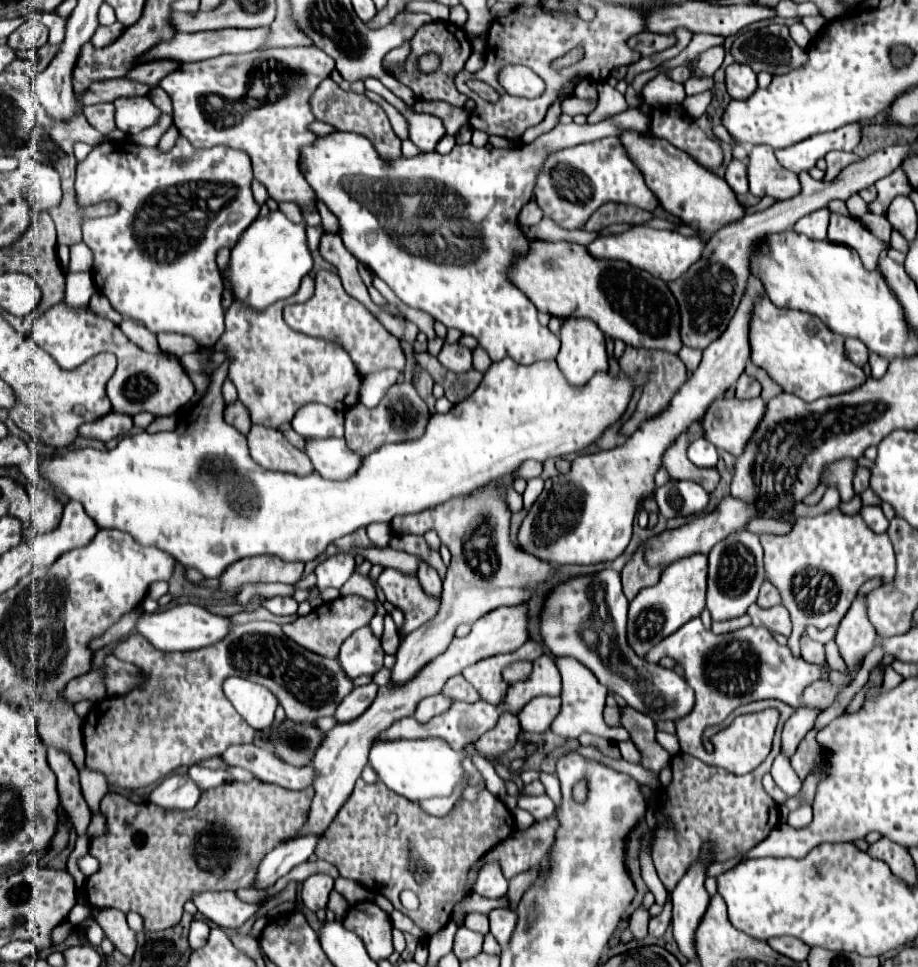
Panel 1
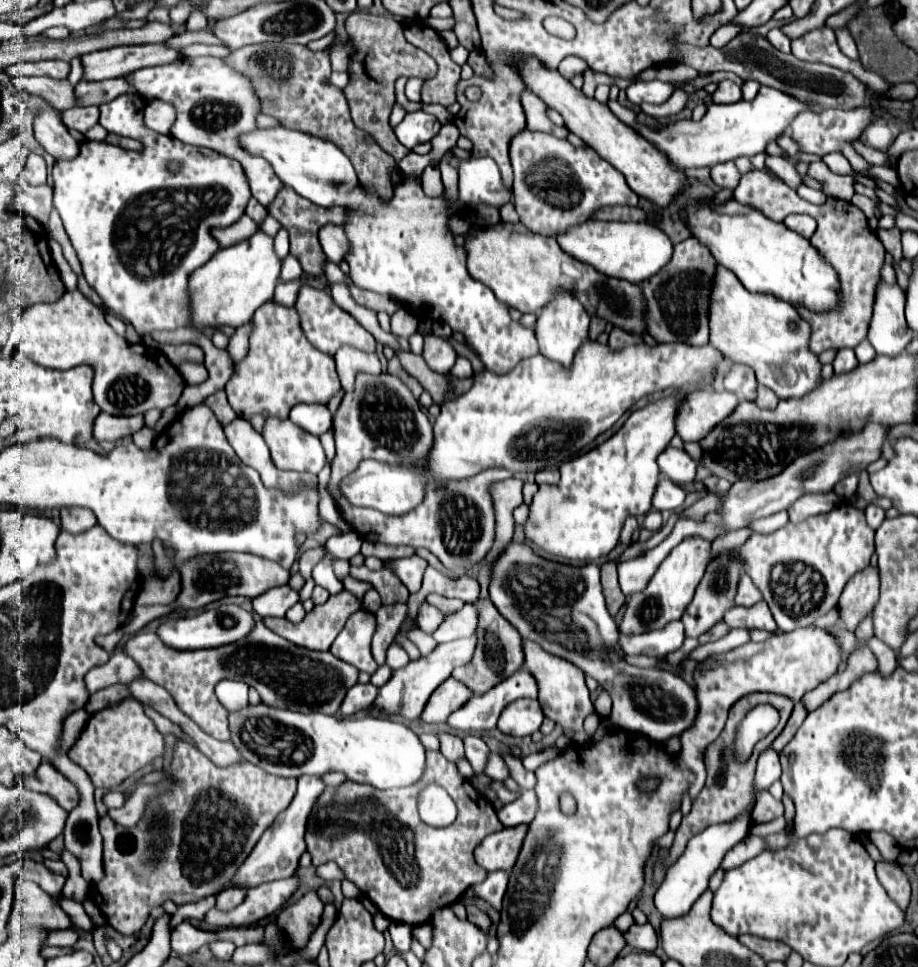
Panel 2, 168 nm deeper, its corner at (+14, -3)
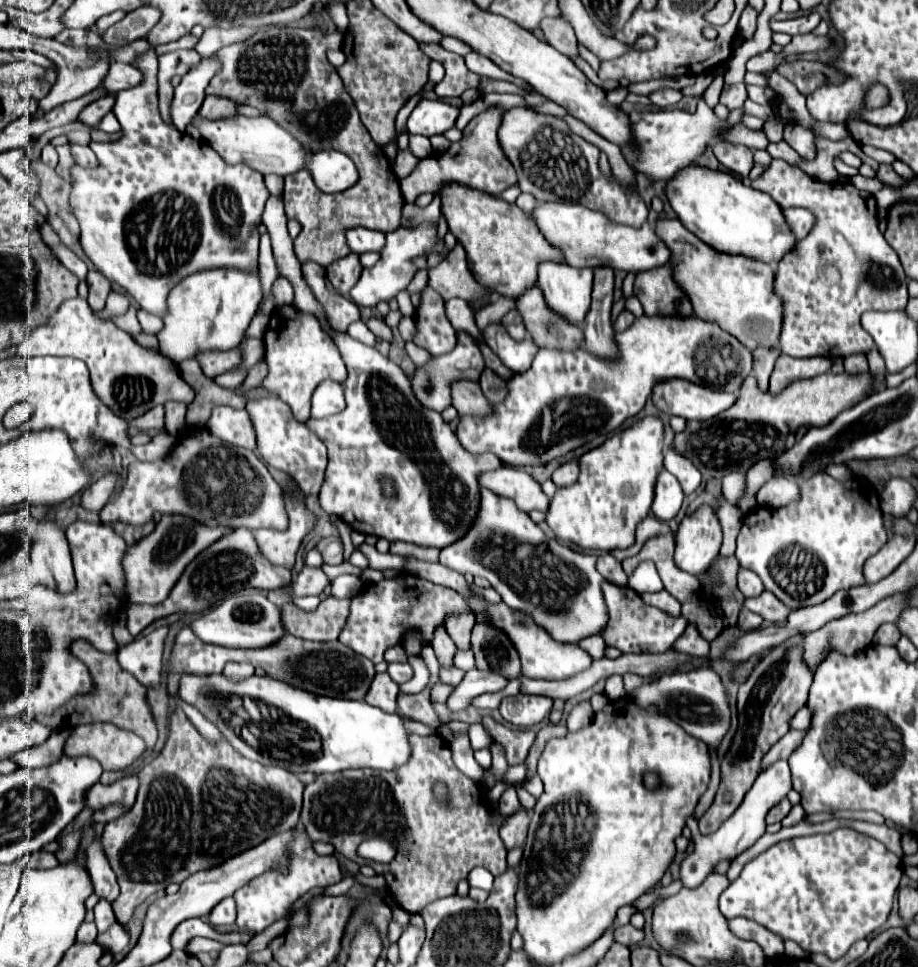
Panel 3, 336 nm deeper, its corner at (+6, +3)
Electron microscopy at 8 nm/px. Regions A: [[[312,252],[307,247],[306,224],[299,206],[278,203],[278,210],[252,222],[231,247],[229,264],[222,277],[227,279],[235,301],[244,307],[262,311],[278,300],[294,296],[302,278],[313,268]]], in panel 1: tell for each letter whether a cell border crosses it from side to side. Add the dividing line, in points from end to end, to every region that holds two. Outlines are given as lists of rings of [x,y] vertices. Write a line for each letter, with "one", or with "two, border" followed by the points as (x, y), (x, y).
A: two, border (278, 210), (282, 211), (295, 223), (304, 224)

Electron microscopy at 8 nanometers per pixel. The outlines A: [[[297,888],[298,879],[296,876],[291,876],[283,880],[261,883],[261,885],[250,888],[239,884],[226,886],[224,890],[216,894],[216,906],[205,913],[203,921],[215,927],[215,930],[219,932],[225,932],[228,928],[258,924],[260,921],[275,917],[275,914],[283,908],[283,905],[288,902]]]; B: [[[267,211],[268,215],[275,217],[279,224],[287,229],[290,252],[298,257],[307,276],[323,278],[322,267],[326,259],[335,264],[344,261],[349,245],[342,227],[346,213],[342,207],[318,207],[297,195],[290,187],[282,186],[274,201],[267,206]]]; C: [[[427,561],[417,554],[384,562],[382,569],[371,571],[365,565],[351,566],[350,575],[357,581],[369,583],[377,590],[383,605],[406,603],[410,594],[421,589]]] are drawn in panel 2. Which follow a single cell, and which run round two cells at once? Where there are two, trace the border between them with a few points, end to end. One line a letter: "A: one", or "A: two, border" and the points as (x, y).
A: two, border (248, 888), (244, 899), (233, 908), (222, 909), (215, 906)
B: two, border (341, 225), (329, 222), (318, 229), (317, 240), (327, 258)
C: two, border (383, 566), (398, 579), (409, 594)

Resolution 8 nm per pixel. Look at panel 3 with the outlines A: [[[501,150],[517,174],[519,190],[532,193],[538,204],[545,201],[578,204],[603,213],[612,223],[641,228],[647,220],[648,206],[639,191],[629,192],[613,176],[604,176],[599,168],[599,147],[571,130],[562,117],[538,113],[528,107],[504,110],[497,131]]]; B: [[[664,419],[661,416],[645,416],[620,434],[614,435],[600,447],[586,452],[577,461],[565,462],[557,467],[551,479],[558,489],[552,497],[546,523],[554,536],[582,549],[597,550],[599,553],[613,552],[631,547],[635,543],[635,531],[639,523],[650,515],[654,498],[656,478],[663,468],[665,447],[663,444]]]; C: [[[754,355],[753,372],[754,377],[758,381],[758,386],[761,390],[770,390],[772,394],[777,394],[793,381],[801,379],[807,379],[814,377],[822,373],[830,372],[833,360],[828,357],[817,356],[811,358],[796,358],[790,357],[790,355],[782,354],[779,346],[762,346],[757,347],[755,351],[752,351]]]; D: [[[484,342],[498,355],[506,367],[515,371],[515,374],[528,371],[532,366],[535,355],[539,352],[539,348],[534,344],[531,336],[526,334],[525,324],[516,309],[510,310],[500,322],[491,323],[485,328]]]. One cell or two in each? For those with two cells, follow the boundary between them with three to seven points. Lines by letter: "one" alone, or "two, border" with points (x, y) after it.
A: one
B: two, border (578, 462), (579, 474), (576, 480), (572, 484), (558, 488)
C: two, border (781, 353), (776, 358), (770, 374), (768, 388)
D: two, border (501, 322), (504, 329), (516, 340), (521, 340), (527, 335)

